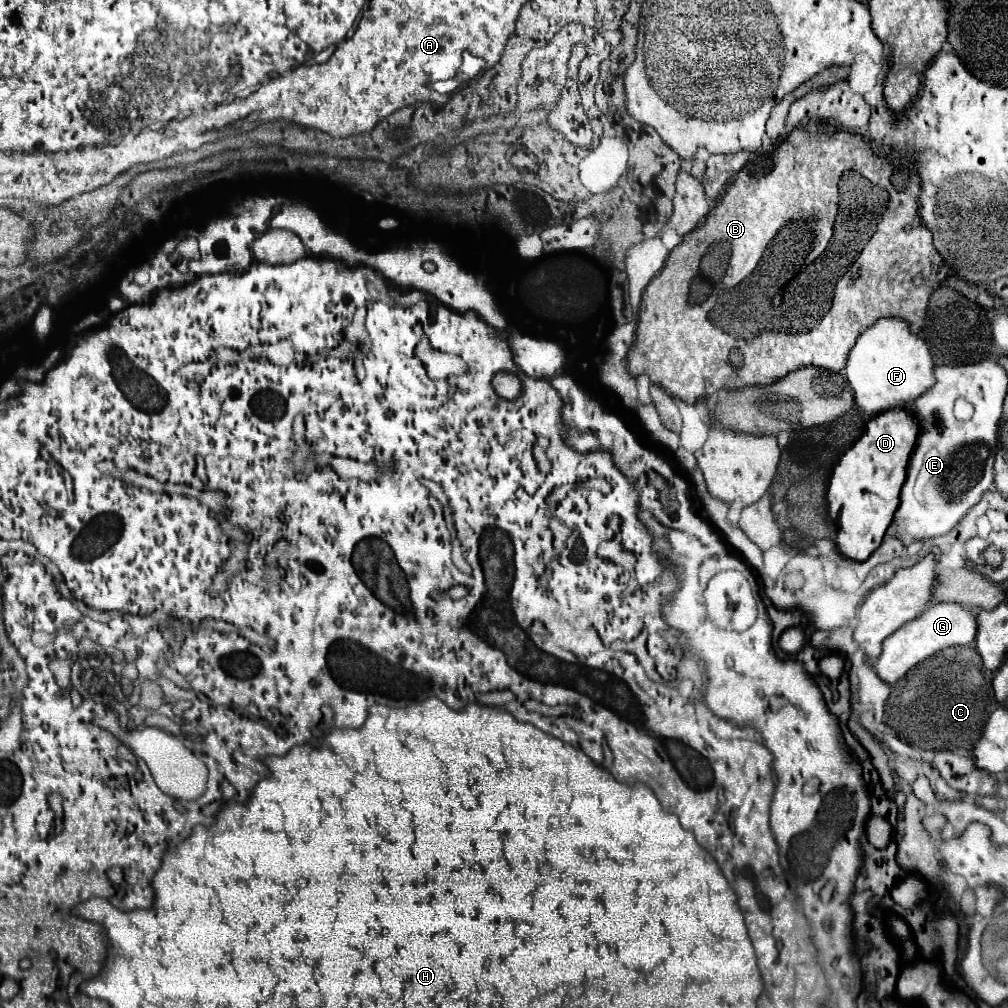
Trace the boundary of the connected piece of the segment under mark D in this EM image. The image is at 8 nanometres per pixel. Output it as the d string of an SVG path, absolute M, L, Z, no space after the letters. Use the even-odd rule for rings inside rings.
M890 409L868 421L864 435L840 455L828 479L828 513L836 525L836 551L852 561L864 561L880 545L906 481L906 465L920 433L918 421L906 409Z

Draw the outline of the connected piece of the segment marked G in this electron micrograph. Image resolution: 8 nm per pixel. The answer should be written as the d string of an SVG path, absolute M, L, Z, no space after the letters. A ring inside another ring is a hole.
M932 603L920 617L914 621L904 623L896 633L892 633L884 643L882 643L882 653L874 665L876 675L892 685L900 677L906 675L908 669L924 661L926 657L954 645L972 645L976 637L976 611L966 609L962 605L954 603Z

